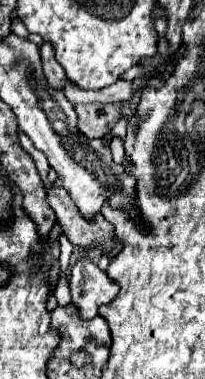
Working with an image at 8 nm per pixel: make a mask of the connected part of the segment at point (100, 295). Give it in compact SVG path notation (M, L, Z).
M79 259L71 269L71 301L81 309L83 319L93 319L99 305L115 297L119 285L107 277L95 263Z

